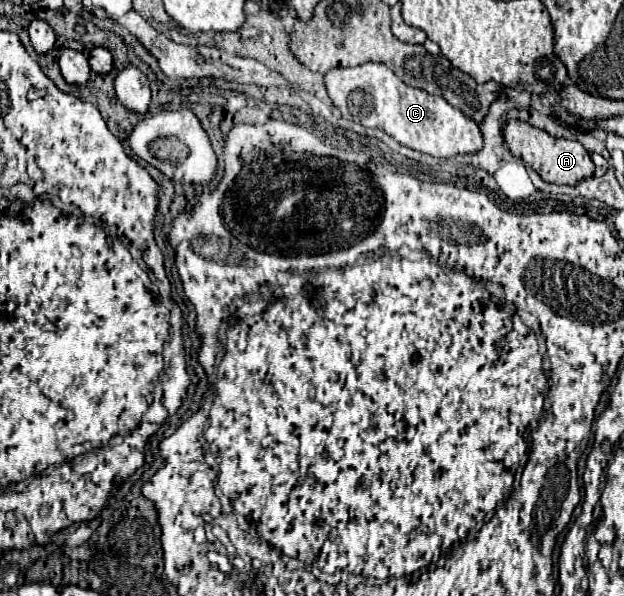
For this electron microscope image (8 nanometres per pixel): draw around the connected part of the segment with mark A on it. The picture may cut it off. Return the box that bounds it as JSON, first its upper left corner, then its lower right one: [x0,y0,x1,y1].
[504,119,594,185]

